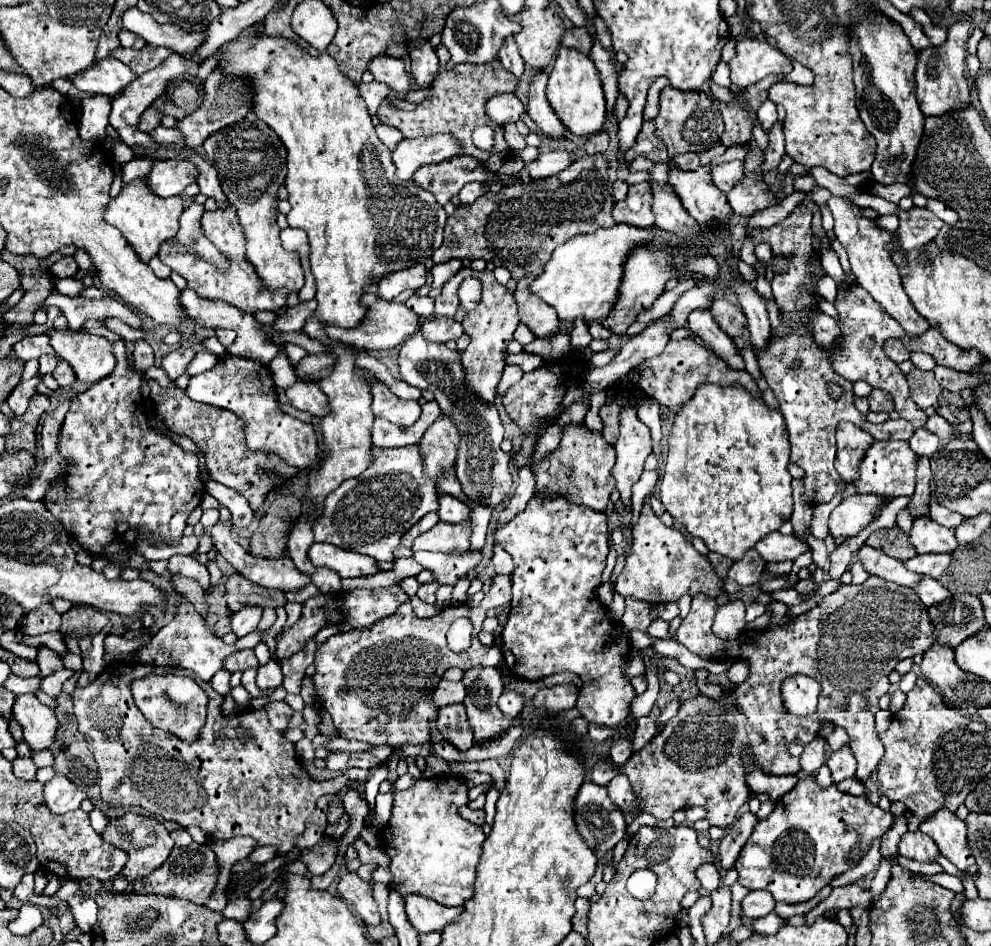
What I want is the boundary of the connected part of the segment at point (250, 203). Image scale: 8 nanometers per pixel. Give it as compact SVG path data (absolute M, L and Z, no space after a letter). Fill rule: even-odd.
M242 120L238 124L232 124L228 128L222 128L216 134L212 134L204 142L204 150L206 150L208 162L218 172L218 180L222 184L222 190L224 190L228 202L232 206L236 206L236 210L238 210L238 222L240 222L244 238L246 238L246 256L254 264L256 274L262 280L264 288L268 288L268 290L284 288L288 292L298 292L304 286L304 270L300 266L298 254L288 252L288 250L282 248L280 228L276 224L276 216L278 216L278 210L276 210L278 198L276 198L276 194L278 194L278 188L280 188L280 184L284 182L284 176L286 176L286 148L284 148L284 144L276 136L276 132L270 130L264 122L260 122L260 120L258 122Z

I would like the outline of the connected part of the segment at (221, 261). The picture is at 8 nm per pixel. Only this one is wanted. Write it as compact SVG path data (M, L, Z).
M192 202L180 216L180 230L176 234L176 240L224 273L229 269L229 260L222 252L216 252L216 246L208 242L208 238L204 236L202 224L200 224L202 214L204 214L204 206Z

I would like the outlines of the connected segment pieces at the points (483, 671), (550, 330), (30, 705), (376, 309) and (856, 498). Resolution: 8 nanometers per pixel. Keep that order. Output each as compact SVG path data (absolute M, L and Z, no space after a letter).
M470 668L462 678L466 686L464 706L468 722L474 730L474 742L486 742L488 738L508 730L512 718L498 712L498 696L504 692L498 668Z
M522 278L516 286L516 304L520 320L534 332L536 338L552 338L560 328L560 320L552 306L544 304L542 300L538 300L538 296L530 292L532 280L534 278Z
M18 694L12 716L22 724L24 742L30 746L30 750L44 750L52 744L58 720L54 710L40 704L34 694Z
M368 292L362 302L368 306L366 318L352 330L342 330L342 328L332 328L332 326L326 328L326 332L332 340L340 340L344 344L352 344L352 346L362 348L362 350L392 350L398 344L402 344L404 340L408 340L408 336L416 334L420 328L418 316L412 310L408 310L406 304L402 304L402 302L382 300L374 292Z
M854 494L854 496L842 500L842 504L838 508L834 508L830 514L830 520L828 520L830 534L834 538L856 536L860 530L864 530L878 516L878 512L888 502L890 500L876 496L876 494L868 494L868 496Z

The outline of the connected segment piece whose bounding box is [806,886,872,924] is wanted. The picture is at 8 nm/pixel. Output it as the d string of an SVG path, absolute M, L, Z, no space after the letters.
M846 886L846 888L834 888L832 894L820 902L814 910L806 914L806 924L812 924L814 918L822 916L830 908L852 908L852 906L870 906L872 904L872 894L860 886Z

